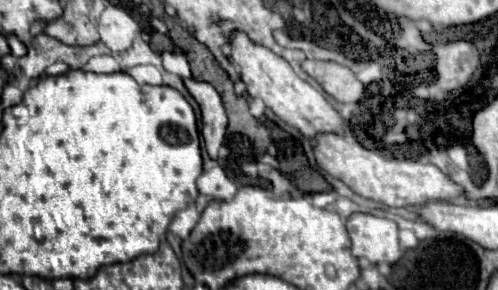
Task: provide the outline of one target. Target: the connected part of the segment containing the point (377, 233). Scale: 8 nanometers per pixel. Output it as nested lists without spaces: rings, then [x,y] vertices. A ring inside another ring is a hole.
[[[352,214],[346,228],[352,240],[352,256],[366,258],[370,264],[392,266],[400,260],[402,250],[412,250],[418,244],[418,238],[410,230],[400,230],[398,242],[396,222],[372,214]]]

